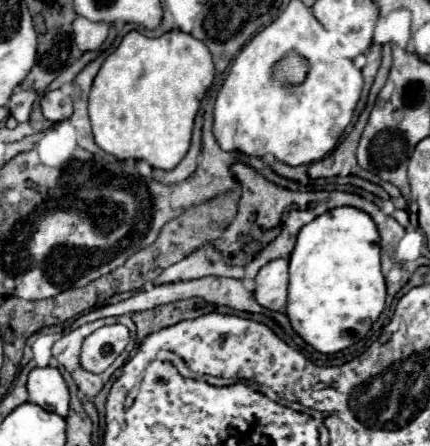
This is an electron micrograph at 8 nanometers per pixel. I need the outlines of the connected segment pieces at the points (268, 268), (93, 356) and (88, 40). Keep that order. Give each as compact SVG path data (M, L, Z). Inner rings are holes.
M281 258L281 260L271 260L259 270L255 278L255 292L253 292L257 304L275 312L285 310L287 282L289 282L287 268L289 268L289 260Z
M123 324L103 326L93 332L81 350L81 364L89 372L103 372L129 344L129 330Z
M77 18L73 22L73 38L81 52L99 50L107 38L107 32L109 32L107 24L93 24L85 18Z

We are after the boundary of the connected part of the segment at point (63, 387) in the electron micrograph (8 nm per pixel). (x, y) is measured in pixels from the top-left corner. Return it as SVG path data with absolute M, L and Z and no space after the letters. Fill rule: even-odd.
M35 368L27 380L29 402L53 410L59 416L69 412L69 388L57 368Z

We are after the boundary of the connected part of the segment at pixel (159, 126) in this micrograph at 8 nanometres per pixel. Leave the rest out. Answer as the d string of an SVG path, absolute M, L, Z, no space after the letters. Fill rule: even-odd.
M135 30L129 32L119 48L103 62L89 94L89 118L95 144L119 160L133 158L143 160L157 170L173 170L189 150L193 120L201 106L201 96L205 96L207 88L213 82L213 76L215 70L211 52L205 48L205 44L201 44L201 40L193 38L191 34L171 30L159 38L147 38Z

